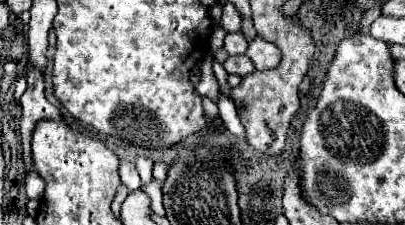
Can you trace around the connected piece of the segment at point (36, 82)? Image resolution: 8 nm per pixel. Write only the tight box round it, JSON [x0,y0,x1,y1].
[20,66,60,170]

